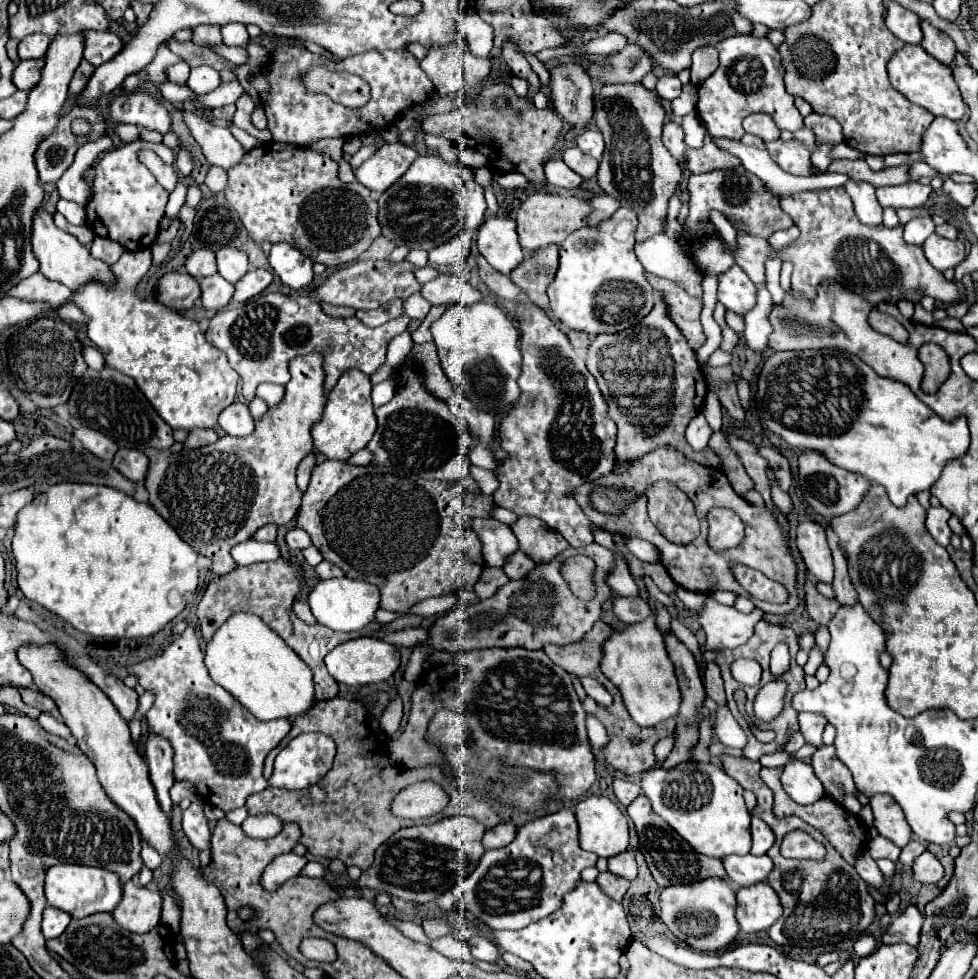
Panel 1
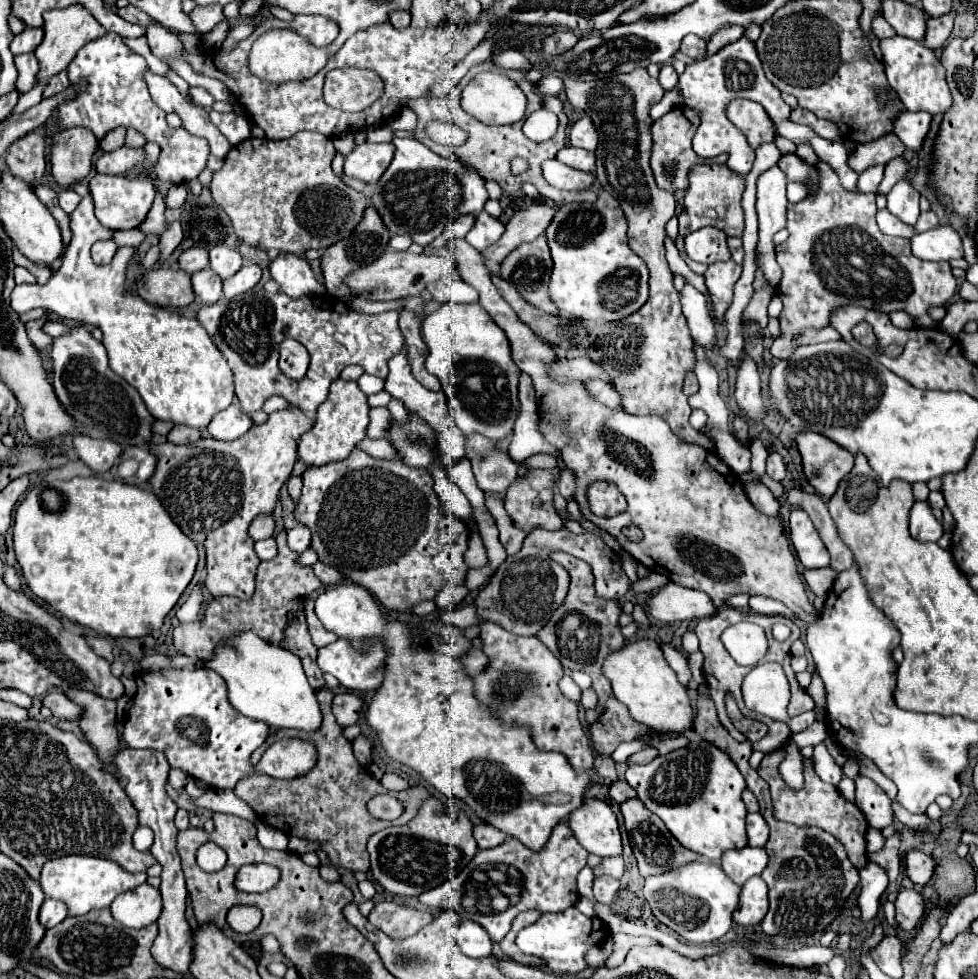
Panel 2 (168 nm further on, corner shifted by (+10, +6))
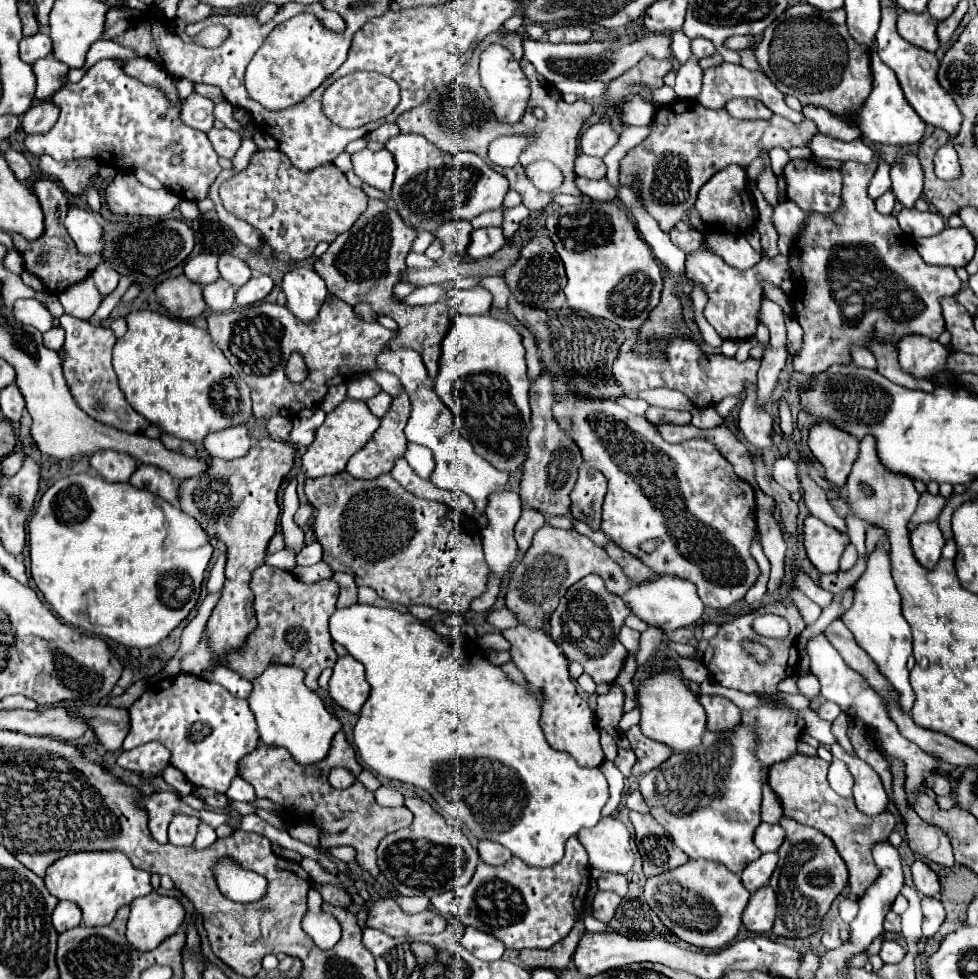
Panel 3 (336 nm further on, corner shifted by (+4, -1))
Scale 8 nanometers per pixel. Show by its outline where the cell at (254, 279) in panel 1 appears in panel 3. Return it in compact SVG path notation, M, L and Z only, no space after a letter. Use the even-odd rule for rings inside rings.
M252 276L236 294L236 304L238 306L248 306L254 302L264 300L274 288L274 282L270 276Z

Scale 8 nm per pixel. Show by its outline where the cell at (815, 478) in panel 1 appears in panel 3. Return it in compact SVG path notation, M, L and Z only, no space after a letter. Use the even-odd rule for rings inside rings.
M830 420L810 426L808 446L816 460L826 468L826 480L844 486L858 454L856 436L840 430Z

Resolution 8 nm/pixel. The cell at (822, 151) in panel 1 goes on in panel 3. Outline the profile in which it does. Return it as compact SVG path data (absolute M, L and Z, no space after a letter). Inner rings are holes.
M788 200L784 204L778 204L772 214L772 224L778 234L786 234L790 240L796 240L800 236L800 232L804 230L804 220L806 214L800 212L800 208Z

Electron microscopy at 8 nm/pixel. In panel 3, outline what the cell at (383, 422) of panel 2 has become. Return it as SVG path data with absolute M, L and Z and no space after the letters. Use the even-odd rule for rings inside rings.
M400 390L400 394L392 400L390 410L384 414L382 424L380 424L380 428L374 432L372 440L370 440L360 452L356 452L356 454L348 460L346 472L348 472L350 476L358 478L358 480L374 480L374 478L378 478L378 476L382 476L382 474L388 474L388 472L392 470L394 462L396 462L398 458L402 458L404 452L406 452L408 440L406 440L406 436L404 436L404 426L406 426L406 422L408 422L408 416L410 416L410 398L408 398L408 394L406 394L404 390Z

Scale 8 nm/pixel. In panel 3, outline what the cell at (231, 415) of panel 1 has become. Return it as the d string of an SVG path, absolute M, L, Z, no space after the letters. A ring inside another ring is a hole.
M236 426L230 430L220 430L220 432L208 434L204 438L204 448L210 458L222 458L222 460L240 458L250 450L248 428Z

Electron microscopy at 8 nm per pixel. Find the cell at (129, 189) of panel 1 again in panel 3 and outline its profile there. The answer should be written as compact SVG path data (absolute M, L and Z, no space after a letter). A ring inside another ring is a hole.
M119 172L105 189L106 204L114 214L134 216L166 216L180 202L170 190L150 190L142 185L133 174Z

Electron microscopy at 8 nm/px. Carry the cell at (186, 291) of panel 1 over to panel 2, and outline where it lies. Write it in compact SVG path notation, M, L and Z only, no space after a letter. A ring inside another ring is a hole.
M166 267L146 271L142 277L142 287L138 283L138 295L148 303L170 309L186 307L194 299L190 275L182 269Z

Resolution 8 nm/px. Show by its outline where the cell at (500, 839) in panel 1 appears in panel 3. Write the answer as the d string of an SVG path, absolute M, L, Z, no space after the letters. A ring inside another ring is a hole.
M480 842L478 844L478 854L480 854L480 860L490 864L490 866L502 866L512 858L508 848L504 848L496 842Z

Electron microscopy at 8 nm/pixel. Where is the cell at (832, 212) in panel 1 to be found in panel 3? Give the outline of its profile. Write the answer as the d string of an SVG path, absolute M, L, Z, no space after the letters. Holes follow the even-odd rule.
M878 160L872 166L846 162L842 208L832 218L808 214L806 228L794 244L790 266L798 282L794 282L790 302L804 330L804 344L792 364L800 374L814 376L834 364L850 364L850 348L868 348L872 338L894 346L908 334L938 340L944 332L940 298L960 292L954 268L928 266L916 252L914 240L900 230L898 220L876 212L866 192L876 166Z

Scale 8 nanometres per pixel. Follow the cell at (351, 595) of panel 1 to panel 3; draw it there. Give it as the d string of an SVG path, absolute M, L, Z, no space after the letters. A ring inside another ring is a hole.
M356 604L356 606L344 608L344 610L336 610L330 616L330 634L338 644L342 644L366 668L366 680L370 684L370 696L358 714L358 722L354 728L354 744L356 744L358 754L360 754L360 758L368 770L372 770L378 776L384 776L390 780L400 780L400 782L406 782L406 784L412 784L412 786L418 786L418 788L430 792L432 798L436 800L436 804L440 806L440 810L458 818L460 822L464 822L474 838L492 840L492 842L502 844L516 858L524 860L528 866L546 868L546 866L558 864L564 856L564 842L570 836L576 836L582 828L592 828L598 824L600 812L602 812L602 808L610 796L602 770L600 768L582 768L570 754L554 750L546 742L544 732L538 724L540 714L542 714L540 700L526 686L514 684L500 666L494 666L492 662L488 662L488 658L484 656L484 652L480 652L480 648L476 644L470 644L466 648L466 652L458 650L454 644L448 642L448 638L436 634L426 622L414 618L412 614L398 612L392 608L368 606L368 604Z

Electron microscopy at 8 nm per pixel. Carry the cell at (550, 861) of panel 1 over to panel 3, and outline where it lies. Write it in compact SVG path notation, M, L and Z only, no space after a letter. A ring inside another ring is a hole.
M572 836L566 842L564 858L556 866L552 866L552 868L532 868L532 866L520 862L520 858L510 858L504 866L488 866L488 864L480 862L468 884L434 896L432 906L440 914L456 916L460 922L464 922L464 926L474 926L482 932L494 934L496 938L500 938L506 944L506 948L514 948L514 950L550 948L556 942L560 942L568 936L570 928L574 926L574 922L576 922L576 918L578 918L578 914L584 906L588 886L590 886L588 854L586 854L584 846L580 846L578 838Z

